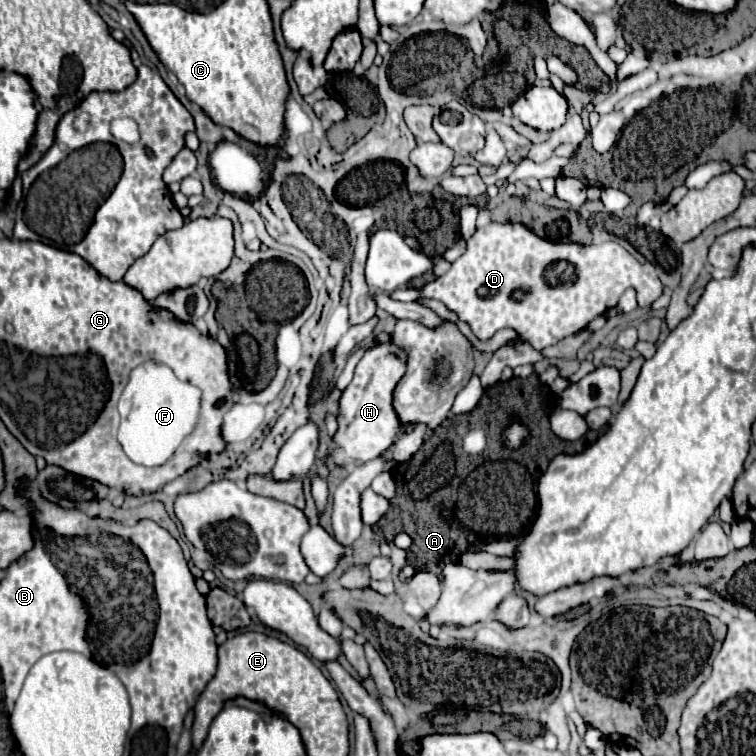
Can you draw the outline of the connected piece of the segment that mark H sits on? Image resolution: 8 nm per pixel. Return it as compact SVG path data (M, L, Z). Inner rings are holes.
M392 337L388 341L368 347L364 357L358 361L354 379L340 399L340 415L338 415L340 427L334 437L334 447L330 449L330 459L340 467L348 467L356 463L362 465L370 459L388 453L394 441L402 433L412 429L412 425L400 421L392 403L394 389L406 373L406 361L408 361L408 351L396 345Z

